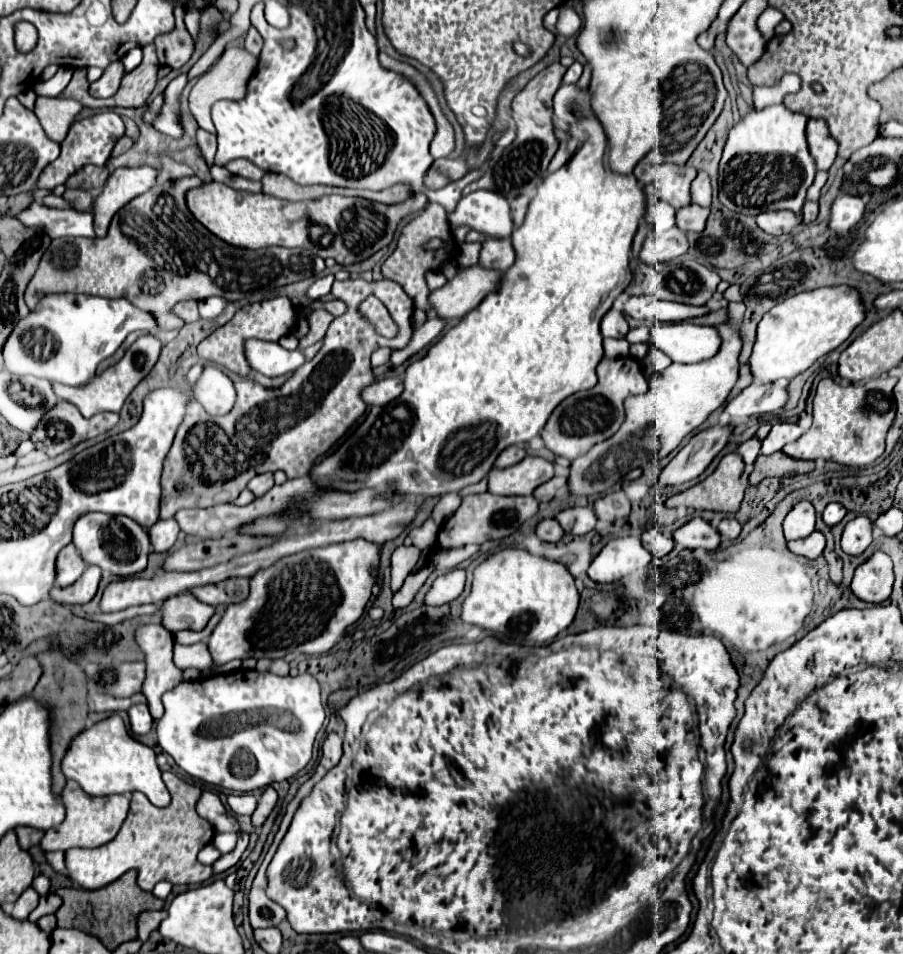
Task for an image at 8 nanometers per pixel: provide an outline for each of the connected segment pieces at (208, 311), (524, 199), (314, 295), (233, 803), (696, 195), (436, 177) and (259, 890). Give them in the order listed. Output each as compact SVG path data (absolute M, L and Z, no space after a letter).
M212 297L212 299L206 299L206 301L200 301L200 315L204 319L216 319L226 311L228 303L230 301L224 299L224 297Z
M520 195L520 197L516 197L516 199L512 201L512 221L514 221L514 227L516 227L516 229L524 223L528 205L530 205L530 197L528 197L528 195Z
M326 275L326 277L318 279L316 283L312 283L306 289L306 299L316 301L316 299L322 299L324 295L328 295L330 293L330 287L332 287L332 281L334 281L334 275Z
M228 795L228 805L234 813L252 815L252 811L256 809L256 797L254 795Z
M698 171L698 177L692 183L692 203L700 205L700 207L710 207L710 203L712 203L712 187L710 187L710 179L704 171Z
M428 169L428 173L426 173L424 181L428 183L428 187L430 187L430 189L438 189L438 187L444 187L444 185L448 183L448 179L446 179L442 173L434 171L434 169Z
M262 867L250 889L250 925L254 929L278 927L286 919L286 911L266 895L266 869Z

